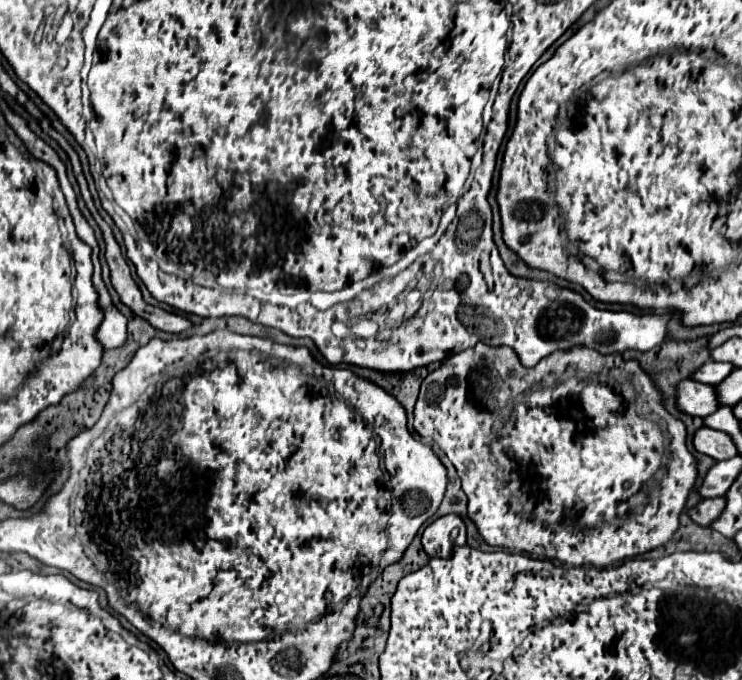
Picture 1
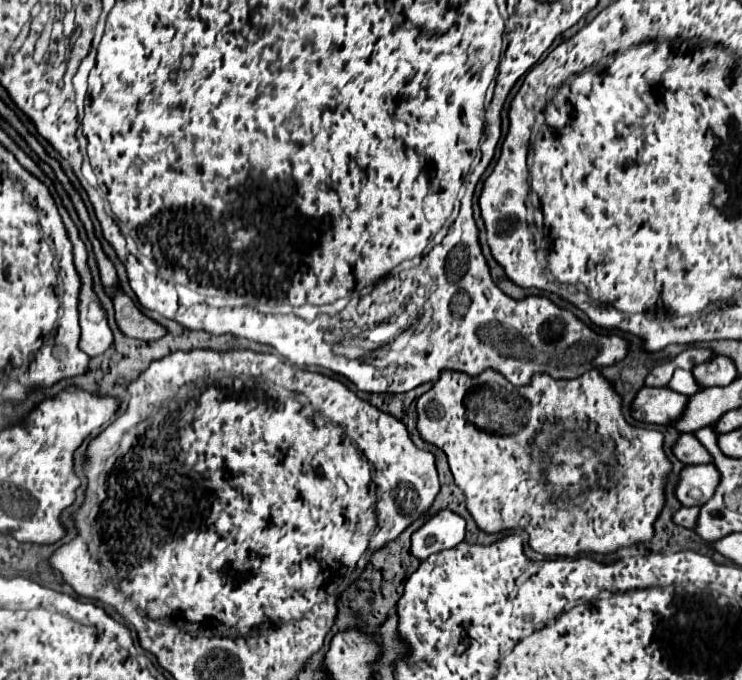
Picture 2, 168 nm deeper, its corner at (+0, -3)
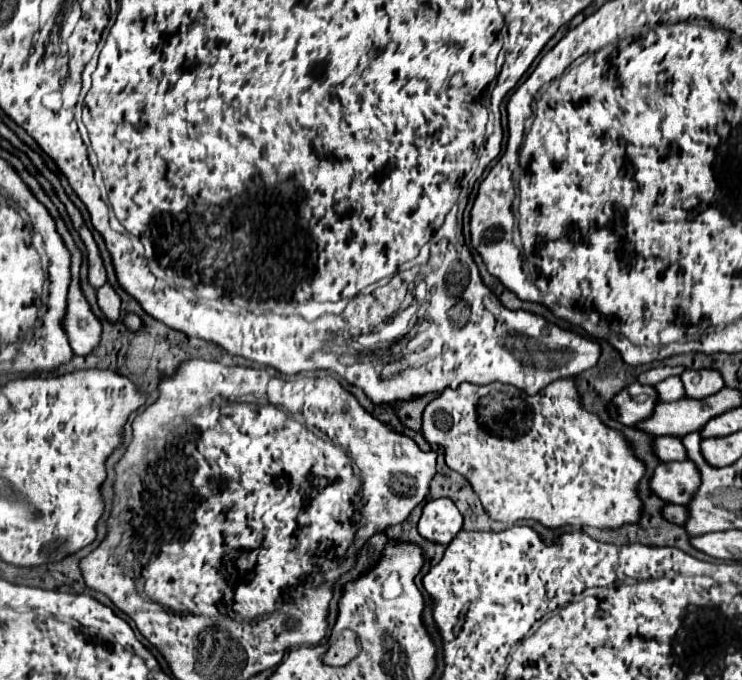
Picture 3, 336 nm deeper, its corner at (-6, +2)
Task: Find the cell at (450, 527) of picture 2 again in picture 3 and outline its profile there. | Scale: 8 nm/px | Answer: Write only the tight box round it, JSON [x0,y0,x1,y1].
[419,499,463,545]

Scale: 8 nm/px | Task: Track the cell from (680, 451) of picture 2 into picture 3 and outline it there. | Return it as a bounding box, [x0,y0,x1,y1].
[653,437,685,461]

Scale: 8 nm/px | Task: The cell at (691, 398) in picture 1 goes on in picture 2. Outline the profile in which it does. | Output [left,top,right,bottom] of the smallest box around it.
[633,386,689,424]

